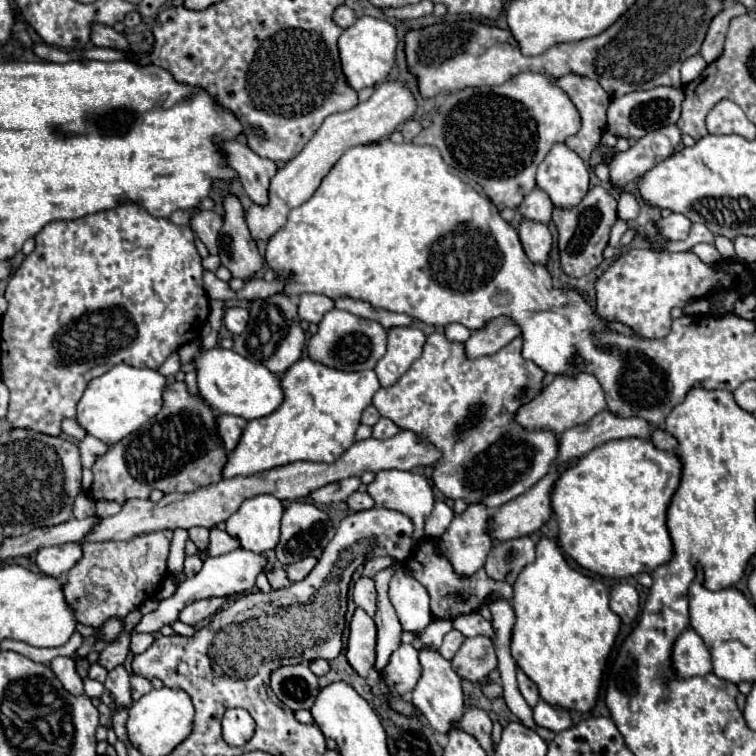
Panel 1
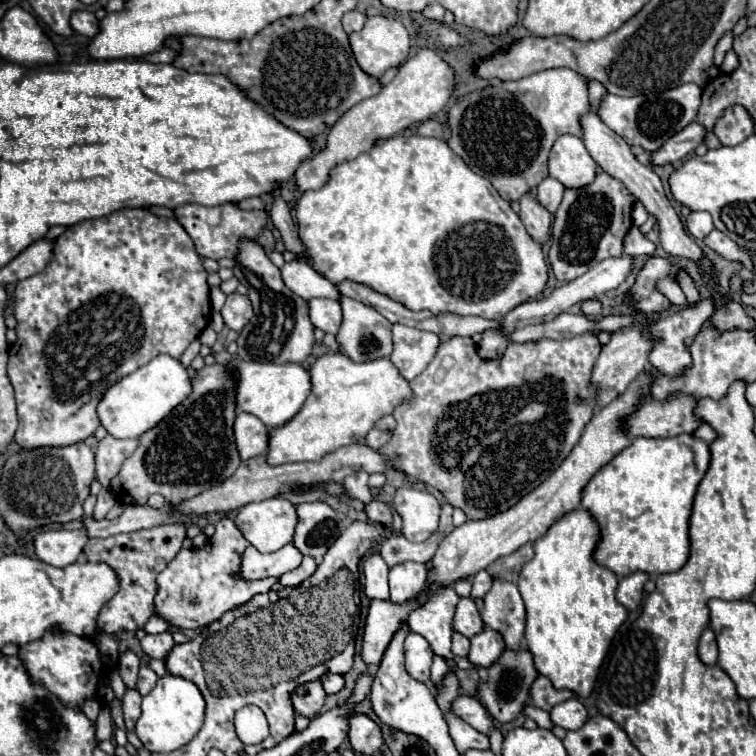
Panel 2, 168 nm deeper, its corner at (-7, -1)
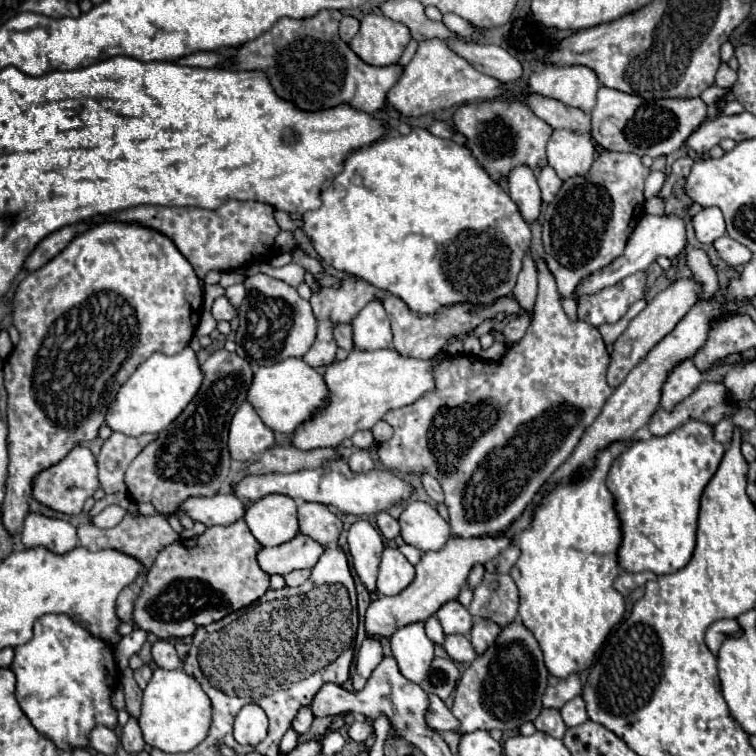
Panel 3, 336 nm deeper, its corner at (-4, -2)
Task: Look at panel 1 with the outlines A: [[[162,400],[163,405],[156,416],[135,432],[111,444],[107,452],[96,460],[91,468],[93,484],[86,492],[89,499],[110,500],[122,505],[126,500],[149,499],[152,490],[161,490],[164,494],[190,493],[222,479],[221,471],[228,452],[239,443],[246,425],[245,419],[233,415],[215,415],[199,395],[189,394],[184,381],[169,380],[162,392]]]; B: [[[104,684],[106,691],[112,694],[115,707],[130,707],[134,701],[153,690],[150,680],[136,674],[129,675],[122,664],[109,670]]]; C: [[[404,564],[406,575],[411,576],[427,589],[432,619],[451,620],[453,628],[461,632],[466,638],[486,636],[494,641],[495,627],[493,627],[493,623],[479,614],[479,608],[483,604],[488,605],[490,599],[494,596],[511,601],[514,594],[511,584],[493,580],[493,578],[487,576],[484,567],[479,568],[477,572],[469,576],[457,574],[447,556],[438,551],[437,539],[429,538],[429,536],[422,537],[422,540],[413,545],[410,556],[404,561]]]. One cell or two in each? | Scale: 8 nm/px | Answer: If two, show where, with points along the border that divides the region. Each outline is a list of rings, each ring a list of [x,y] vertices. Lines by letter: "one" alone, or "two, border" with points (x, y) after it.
A: two, border (216, 415), (216, 433), (227, 453)
B: two, border (130, 675), (129, 691), (130, 696), (134, 700)
C: two, border (478, 612), (462, 613), (457, 615), (452, 621)

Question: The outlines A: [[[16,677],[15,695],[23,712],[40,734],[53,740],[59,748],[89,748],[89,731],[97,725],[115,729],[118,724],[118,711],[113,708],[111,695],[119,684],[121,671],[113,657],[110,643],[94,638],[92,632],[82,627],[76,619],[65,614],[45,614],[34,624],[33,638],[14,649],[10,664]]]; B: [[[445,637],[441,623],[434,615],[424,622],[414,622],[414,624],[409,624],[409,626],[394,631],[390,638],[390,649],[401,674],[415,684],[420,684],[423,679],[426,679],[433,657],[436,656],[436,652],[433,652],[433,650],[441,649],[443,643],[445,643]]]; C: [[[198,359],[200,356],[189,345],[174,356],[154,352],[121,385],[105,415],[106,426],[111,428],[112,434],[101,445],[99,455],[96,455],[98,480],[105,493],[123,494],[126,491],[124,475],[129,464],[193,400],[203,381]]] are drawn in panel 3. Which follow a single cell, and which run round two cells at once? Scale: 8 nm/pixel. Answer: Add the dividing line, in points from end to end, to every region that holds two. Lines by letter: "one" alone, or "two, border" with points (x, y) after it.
A: one
B: two, border (424, 622), (423, 627), (426, 636), (435, 648)
C: two, border (112, 431), (120, 431), (131, 436), (142, 433), (155, 434)

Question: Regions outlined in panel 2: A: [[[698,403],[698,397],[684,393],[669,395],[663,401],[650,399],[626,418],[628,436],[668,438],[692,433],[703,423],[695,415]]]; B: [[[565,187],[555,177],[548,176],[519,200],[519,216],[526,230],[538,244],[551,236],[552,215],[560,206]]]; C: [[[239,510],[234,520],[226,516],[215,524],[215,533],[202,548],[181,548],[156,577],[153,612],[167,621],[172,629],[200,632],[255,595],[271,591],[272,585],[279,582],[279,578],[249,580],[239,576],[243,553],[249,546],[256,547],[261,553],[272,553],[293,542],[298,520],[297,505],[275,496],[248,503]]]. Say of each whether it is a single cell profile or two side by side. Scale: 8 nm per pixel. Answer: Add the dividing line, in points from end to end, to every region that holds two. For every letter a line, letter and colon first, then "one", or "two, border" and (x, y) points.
A: one
B: two, border (534, 191), (537, 200), (551, 215)
C: two, border (234, 520), (239, 531), (251, 545)

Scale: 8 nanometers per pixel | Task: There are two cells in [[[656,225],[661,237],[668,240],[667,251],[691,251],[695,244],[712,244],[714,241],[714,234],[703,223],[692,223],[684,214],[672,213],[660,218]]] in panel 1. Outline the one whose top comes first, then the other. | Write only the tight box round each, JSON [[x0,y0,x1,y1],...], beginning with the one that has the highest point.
[[656,213,692,241],[665,223,714,251]]

